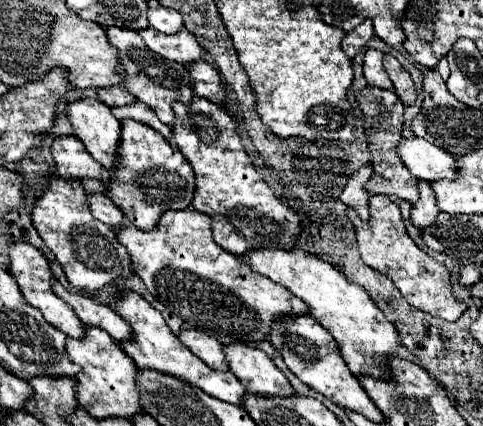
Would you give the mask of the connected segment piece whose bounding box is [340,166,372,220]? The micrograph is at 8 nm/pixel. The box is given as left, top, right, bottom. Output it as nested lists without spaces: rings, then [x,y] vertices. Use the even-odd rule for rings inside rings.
[[[366,166],[366,168],[354,172],[354,174],[350,176],[348,184],[344,186],[342,194],[340,194],[340,200],[342,200],[346,206],[354,208],[354,210],[360,214],[362,220],[368,220],[368,216],[370,216],[368,200],[370,200],[372,192],[366,190],[366,184],[368,184],[370,178],[372,178],[372,166]]]

